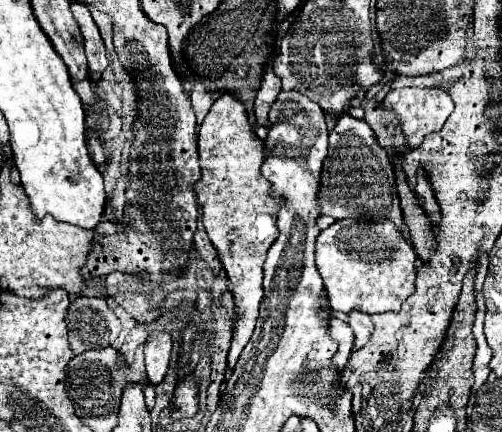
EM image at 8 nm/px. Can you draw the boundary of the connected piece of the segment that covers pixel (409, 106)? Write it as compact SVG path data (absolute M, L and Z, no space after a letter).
M402 88L402 90L390 92L388 98L384 100L384 106L394 110L396 114L400 114L400 126L402 126L402 130L406 134L408 144L410 144L408 148L416 148L418 144L422 144L424 136L442 130L444 122L448 120L448 116L454 110L452 98L442 88Z

